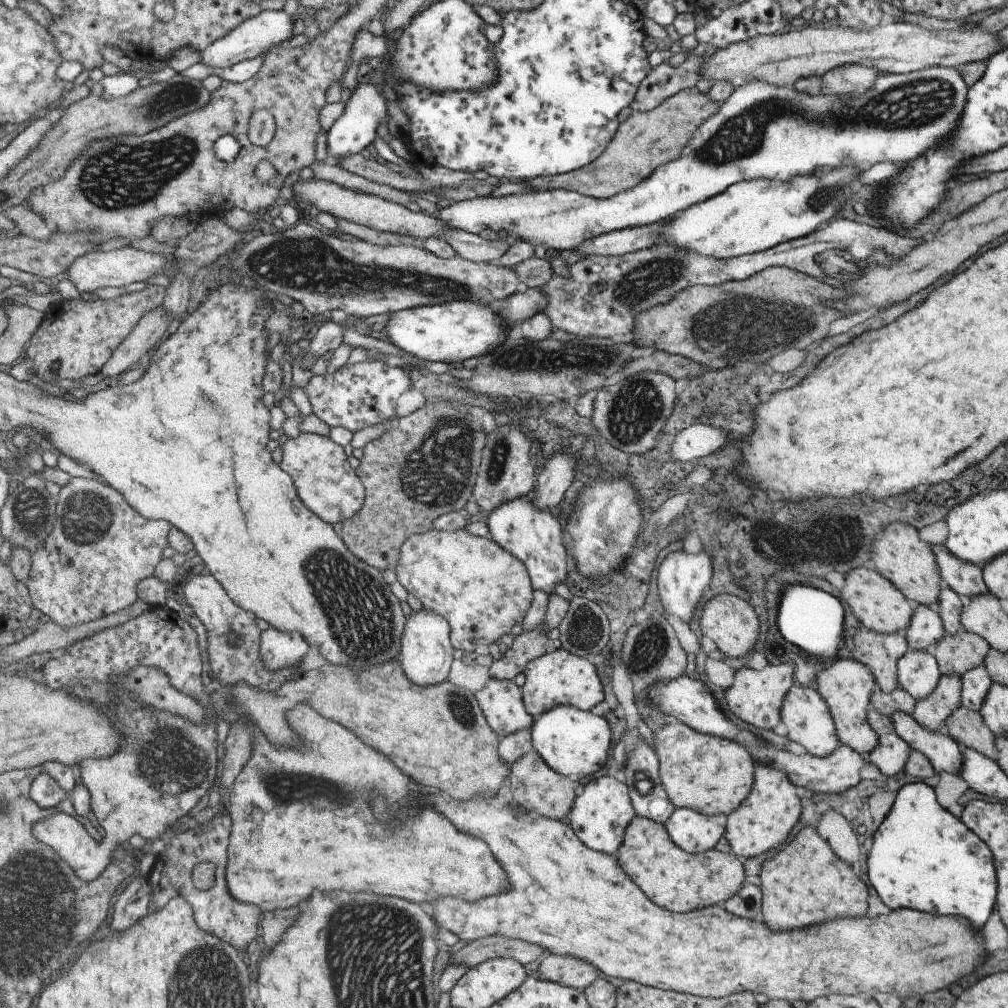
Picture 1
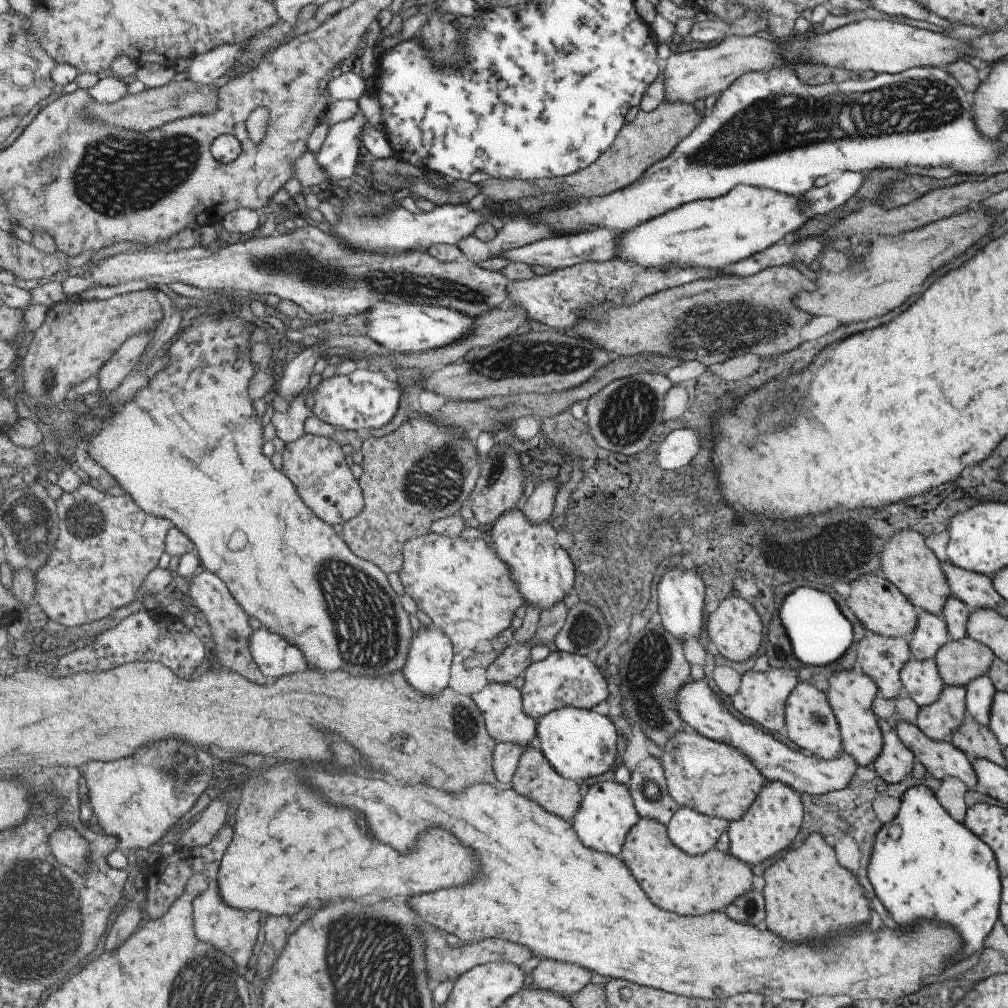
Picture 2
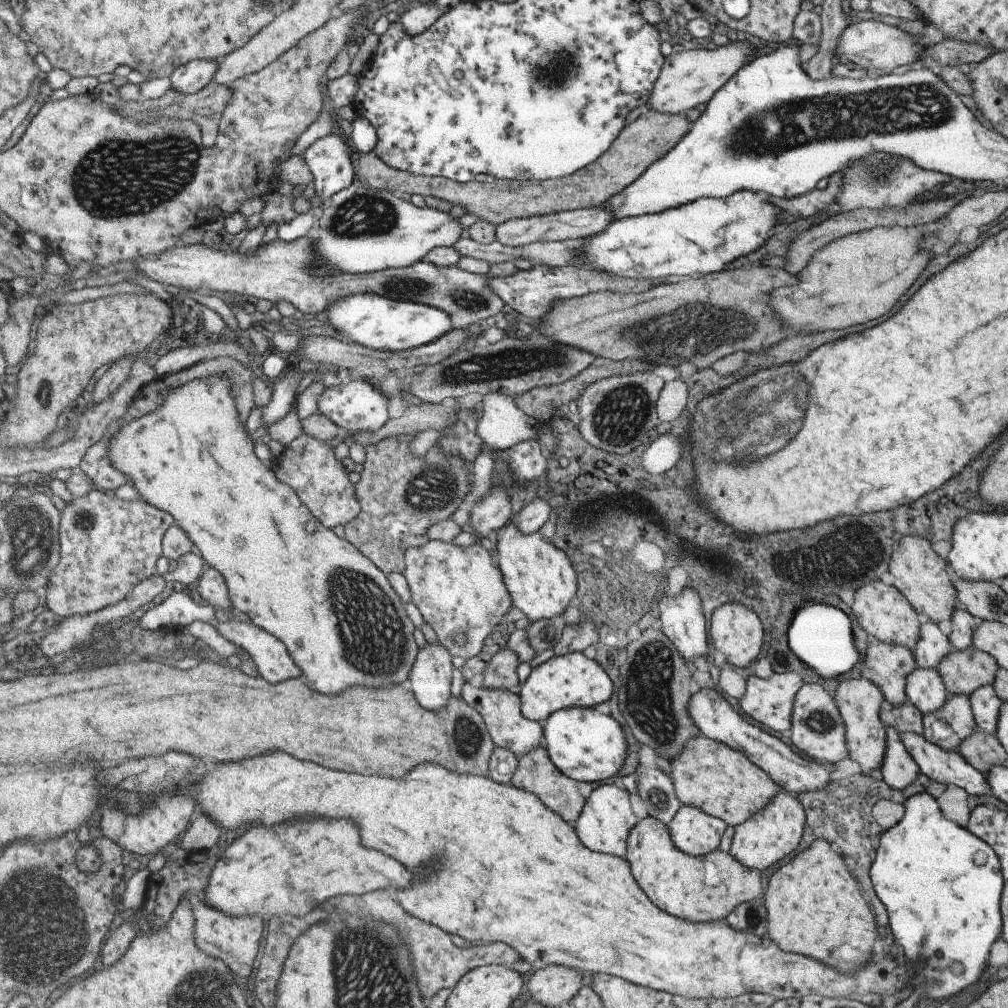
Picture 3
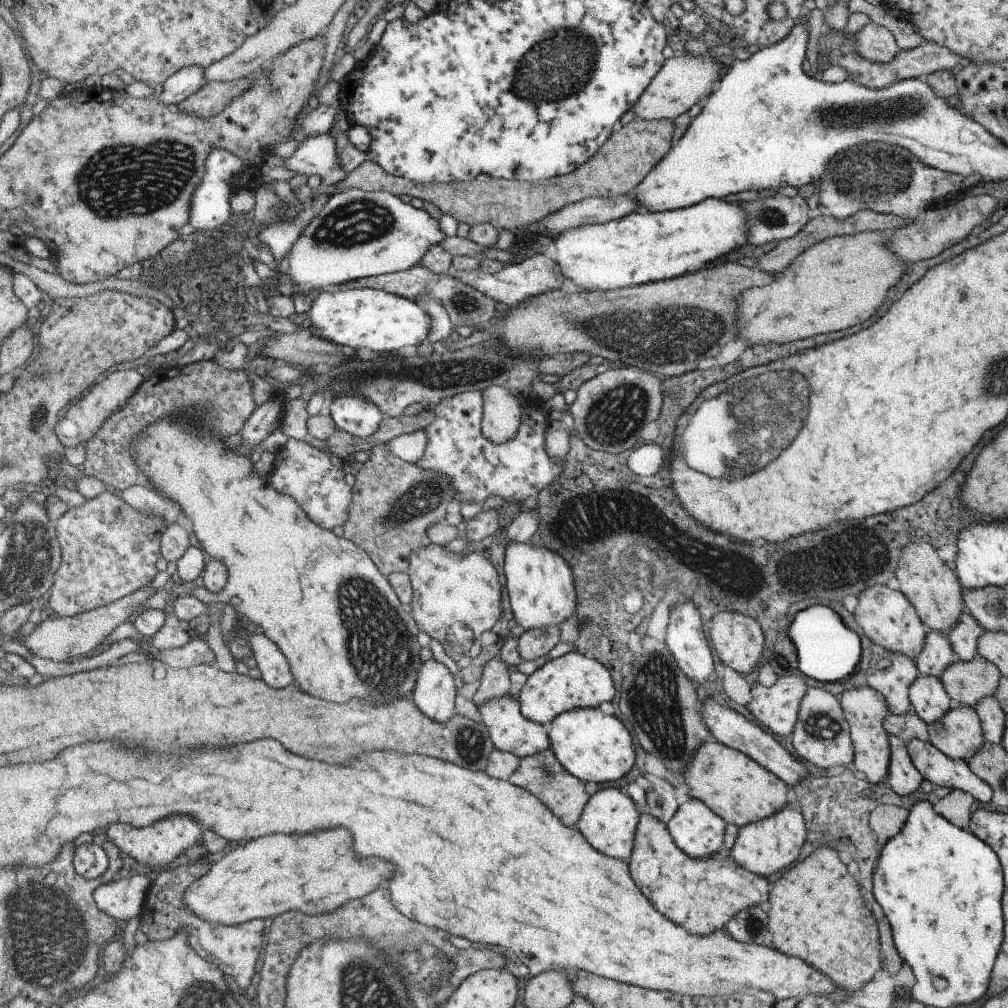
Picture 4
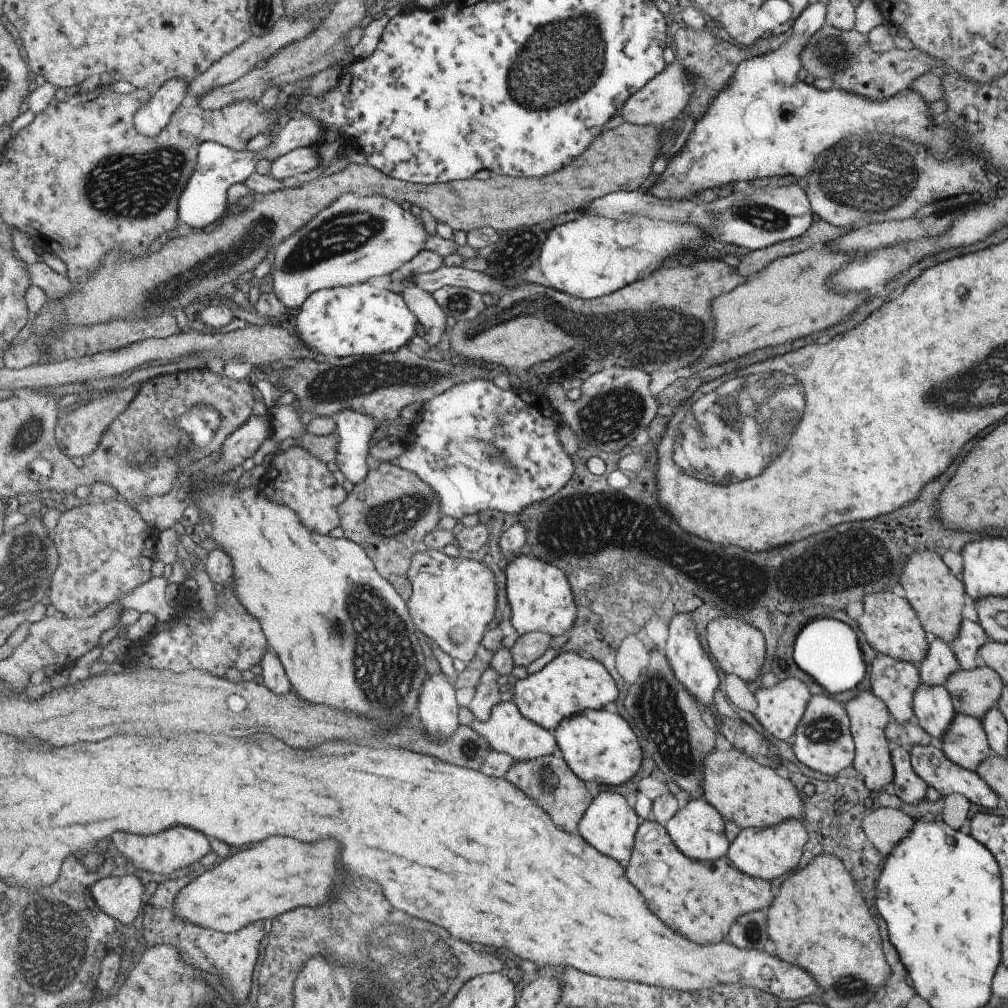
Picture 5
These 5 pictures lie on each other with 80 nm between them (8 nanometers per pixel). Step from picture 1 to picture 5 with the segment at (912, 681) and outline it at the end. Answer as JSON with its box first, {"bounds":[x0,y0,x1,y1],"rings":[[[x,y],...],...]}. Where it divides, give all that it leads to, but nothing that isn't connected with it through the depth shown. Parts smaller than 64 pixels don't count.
{"bounds":[912,685,955,744],"rings":[[[917,685],[912,696],[912,709],[913,719],[934,744],[940,741],[955,714],[951,697],[943,685]]]}

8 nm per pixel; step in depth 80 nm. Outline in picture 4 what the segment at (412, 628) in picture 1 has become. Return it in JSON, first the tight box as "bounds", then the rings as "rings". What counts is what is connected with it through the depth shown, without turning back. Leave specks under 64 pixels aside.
{"bounds":[411,658,457,723],"rings":[[[433,658],[423,661],[411,697],[432,719],[444,723],[451,720],[457,700],[457,686],[451,670]]]}

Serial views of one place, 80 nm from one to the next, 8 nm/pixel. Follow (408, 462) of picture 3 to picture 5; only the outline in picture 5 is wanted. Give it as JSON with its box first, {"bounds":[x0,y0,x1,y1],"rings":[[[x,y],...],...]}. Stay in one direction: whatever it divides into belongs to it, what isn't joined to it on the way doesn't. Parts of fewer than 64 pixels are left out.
{"bounds":[340,461,445,579],"rings":[[[379,461],[378,469],[370,470],[363,481],[354,485],[340,506],[340,515],[345,537],[365,547],[387,579],[391,574],[407,575],[413,557],[428,549],[425,537],[438,527],[445,514],[438,492],[428,482],[391,461]]]}

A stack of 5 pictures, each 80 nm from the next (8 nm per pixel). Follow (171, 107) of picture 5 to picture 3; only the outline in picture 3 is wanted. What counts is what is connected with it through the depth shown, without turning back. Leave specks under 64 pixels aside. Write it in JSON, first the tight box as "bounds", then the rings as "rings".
{"bounds":[171,59,221,94],"rings":[[[195,59],[181,65],[171,76],[171,88],[189,94],[199,92],[214,80],[221,60]]]}

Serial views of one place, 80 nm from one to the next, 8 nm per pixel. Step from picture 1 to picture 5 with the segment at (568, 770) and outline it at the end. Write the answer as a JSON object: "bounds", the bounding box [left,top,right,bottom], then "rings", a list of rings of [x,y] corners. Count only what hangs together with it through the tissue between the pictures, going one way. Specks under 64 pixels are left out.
{"bounds":[554,709,641,786],"rings":[[[585,709],[575,716],[564,718],[554,734],[559,753],[577,774],[577,778],[585,782],[617,786],[629,780],[639,768],[641,748],[637,736],[617,713],[605,712],[603,709]]]}

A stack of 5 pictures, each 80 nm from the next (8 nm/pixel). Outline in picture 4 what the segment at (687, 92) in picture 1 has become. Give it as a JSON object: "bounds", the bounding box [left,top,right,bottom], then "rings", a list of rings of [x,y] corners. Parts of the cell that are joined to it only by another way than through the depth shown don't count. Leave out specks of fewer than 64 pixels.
{"bounds":[338,118,675,230],"rings":[[[634,118],[622,127],[617,127],[608,140],[602,145],[601,150],[597,152],[589,161],[584,162],[572,173],[564,176],[553,177],[551,180],[533,182],[520,182],[513,179],[494,177],[492,174],[487,182],[482,182],[477,178],[474,181],[457,181],[457,182],[432,182],[423,184],[415,182],[412,178],[399,177],[396,174],[389,174],[375,159],[367,158],[357,168],[348,174],[348,178],[340,185],[338,192],[345,189],[360,188],[369,191],[389,191],[399,195],[406,194],[409,198],[420,197],[421,200],[427,200],[435,203],[444,213],[451,214],[457,222],[462,221],[469,224],[472,228],[477,223],[491,223],[499,230],[502,228],[523,228],[540,221],[543,217],[564,209],[567,205],[584,201],[589,197],[611,198],[629,193],[633,187],[640,184],[641,179],[655,166],[661,158],[671,148],[671,135],[675,130],[673,121],[669,119],[637,119]]]}

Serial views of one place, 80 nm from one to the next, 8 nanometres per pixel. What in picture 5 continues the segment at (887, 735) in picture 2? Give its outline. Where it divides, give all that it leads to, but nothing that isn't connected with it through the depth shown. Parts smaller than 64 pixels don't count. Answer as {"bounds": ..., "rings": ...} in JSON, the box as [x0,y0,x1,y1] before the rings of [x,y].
{"bounds":[890,746,928,805],"rings":[[[891,746],[890,757],[895,796],[910,805],[925,798],[925,789],[928,784],[923,782],[911,768],[909,749]]]}

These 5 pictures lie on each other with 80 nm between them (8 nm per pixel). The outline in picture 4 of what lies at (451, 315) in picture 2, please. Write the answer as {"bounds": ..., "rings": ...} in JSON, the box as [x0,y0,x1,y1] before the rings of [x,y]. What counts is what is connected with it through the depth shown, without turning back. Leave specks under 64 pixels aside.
{"bounds":[306,287,434,354],"rings":[[[360,287],[342,291],[321,292],[307,312],[307,317],[306,325],[311,325],[314,332],[334,342],[337,346],[344,346],[353,350],[353,352],[356,352],[356,350],[371,350],[371,352],[378,352],[379,354],[397,354],[409,351],[429,339],[434,328],[432,316],[417,301],[395,296],[381,289],[361,289]]]}

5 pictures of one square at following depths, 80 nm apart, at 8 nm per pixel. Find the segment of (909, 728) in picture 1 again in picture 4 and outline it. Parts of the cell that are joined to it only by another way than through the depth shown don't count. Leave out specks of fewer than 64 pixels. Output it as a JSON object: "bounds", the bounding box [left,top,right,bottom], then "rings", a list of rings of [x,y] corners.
{"bounds":[905,738,992,802],"rings":[[[910,738],[905,746],[913,766],[923,779],[949,790],[962,790],[979,802],[990,801],[992,788],[969,770],[965,760],[949,758],[927,741],[916,738]]]}

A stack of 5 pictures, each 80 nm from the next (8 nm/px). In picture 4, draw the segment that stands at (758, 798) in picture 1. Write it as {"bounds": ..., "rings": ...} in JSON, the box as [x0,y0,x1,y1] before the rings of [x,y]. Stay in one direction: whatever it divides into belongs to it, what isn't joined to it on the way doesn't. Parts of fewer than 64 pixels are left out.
{"bounds":[729,803,805,877],"rings":[[[785,803],[776,813],[767,818],[750,822],[738,827],[733,846],[729,849],[730,857],[737,866],[750,873],[767,877],[781,868],[787,868],[797,860],[799,849],[805,840],[804,816],[790,803]]]}

